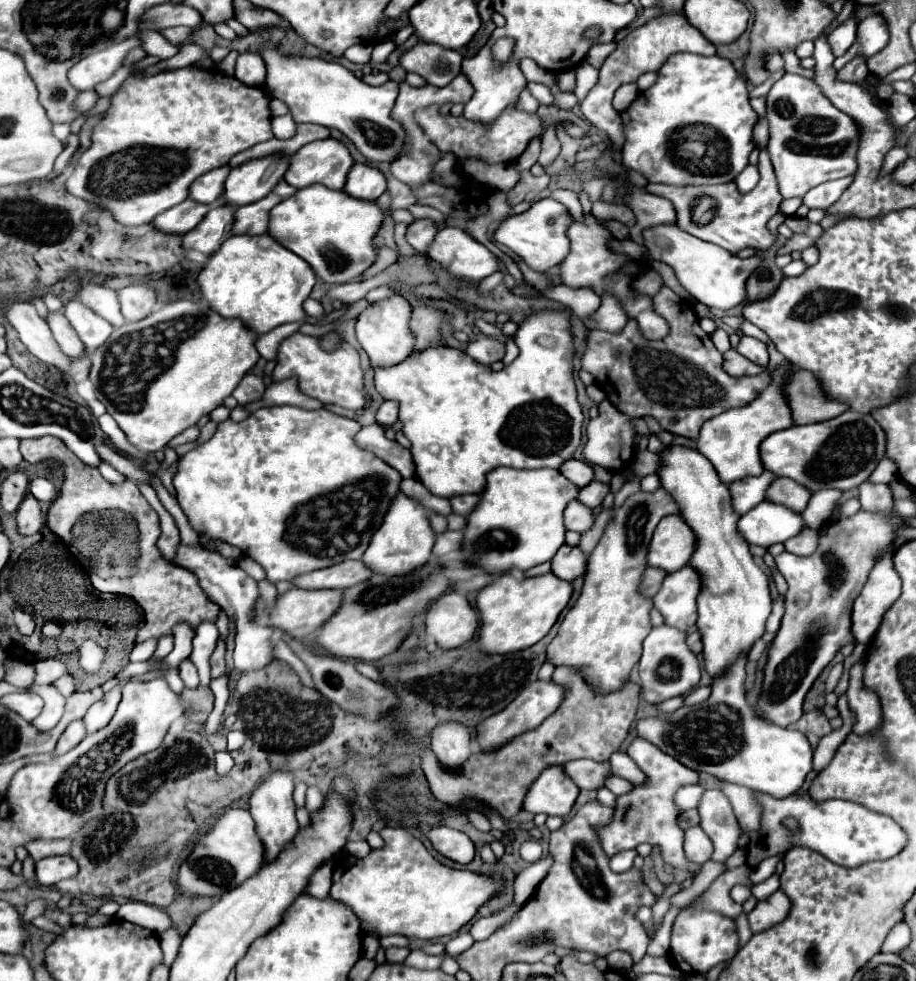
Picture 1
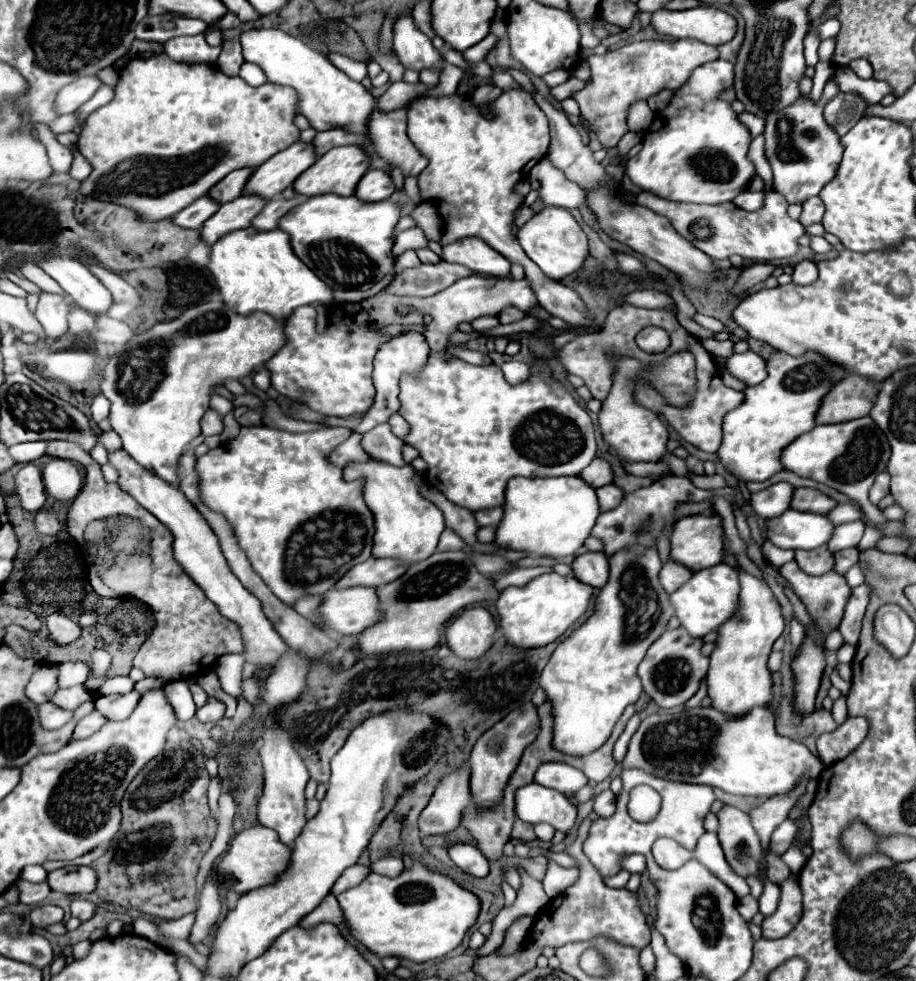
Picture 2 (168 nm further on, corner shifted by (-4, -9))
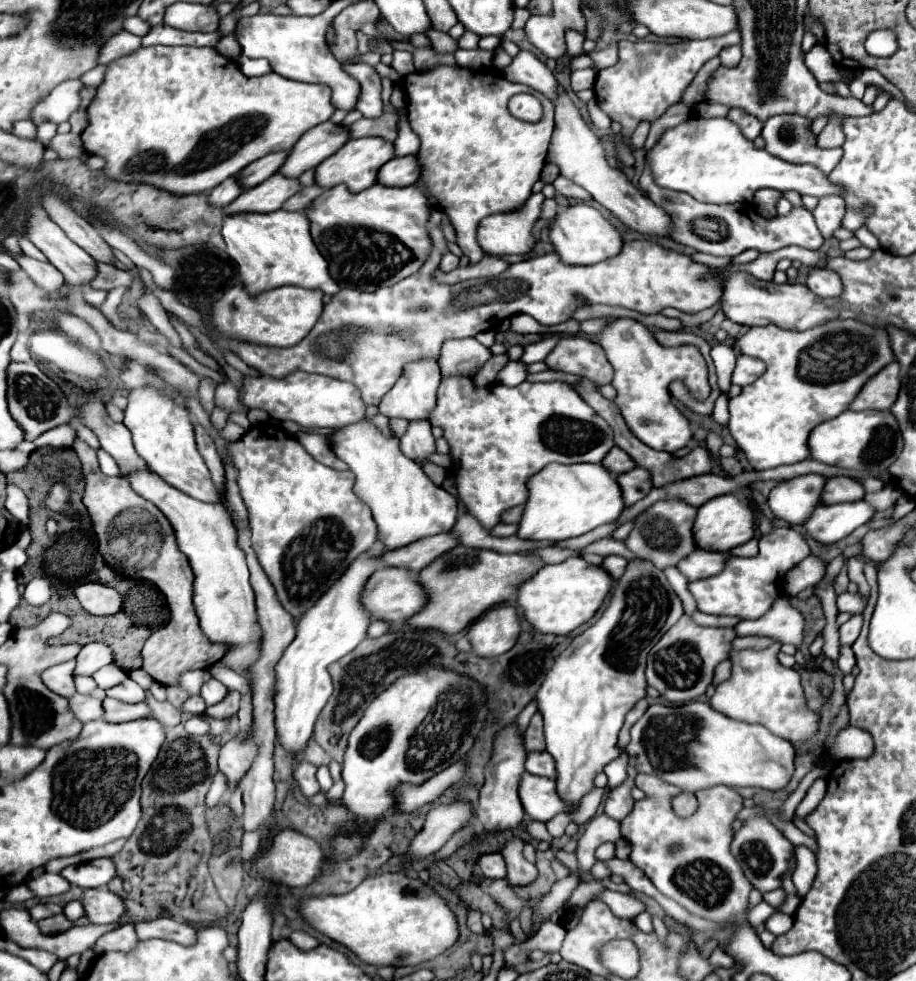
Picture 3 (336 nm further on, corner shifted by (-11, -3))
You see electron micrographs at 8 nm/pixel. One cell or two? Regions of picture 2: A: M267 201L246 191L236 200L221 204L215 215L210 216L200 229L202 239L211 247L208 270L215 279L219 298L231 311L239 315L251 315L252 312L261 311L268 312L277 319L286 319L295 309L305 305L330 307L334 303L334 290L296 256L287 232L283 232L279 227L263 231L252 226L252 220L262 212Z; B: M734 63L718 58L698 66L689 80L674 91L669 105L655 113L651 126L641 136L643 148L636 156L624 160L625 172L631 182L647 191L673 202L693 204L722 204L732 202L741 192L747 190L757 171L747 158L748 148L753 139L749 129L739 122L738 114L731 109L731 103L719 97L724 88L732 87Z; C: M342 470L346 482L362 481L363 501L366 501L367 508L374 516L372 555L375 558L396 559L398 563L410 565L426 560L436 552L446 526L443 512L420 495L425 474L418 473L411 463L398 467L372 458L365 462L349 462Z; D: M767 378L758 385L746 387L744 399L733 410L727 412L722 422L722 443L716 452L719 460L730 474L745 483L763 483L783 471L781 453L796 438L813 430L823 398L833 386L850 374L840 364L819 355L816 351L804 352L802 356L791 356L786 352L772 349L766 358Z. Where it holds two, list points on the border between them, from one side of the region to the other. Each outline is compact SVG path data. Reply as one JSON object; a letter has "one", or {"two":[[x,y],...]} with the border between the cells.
{"A":{"two":[[251,226],[229,231],[210,245]]},"B":"one","C":"one","D":"one"}

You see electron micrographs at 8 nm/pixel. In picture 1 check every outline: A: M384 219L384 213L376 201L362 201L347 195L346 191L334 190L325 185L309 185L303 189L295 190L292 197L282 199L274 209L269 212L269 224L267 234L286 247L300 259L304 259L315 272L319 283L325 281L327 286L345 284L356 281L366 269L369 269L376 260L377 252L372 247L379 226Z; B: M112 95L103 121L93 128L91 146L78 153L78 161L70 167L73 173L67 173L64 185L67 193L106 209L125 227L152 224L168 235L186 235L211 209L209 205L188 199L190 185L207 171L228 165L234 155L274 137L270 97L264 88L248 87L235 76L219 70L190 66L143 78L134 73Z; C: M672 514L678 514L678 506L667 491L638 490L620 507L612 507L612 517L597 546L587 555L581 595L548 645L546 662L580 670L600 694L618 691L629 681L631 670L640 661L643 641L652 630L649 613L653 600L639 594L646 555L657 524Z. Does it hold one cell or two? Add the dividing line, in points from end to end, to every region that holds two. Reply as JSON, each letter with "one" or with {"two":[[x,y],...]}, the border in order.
{"A":"one","B":{"two":[[187,198],[163,210],[152,223]]},"C":"one"}

